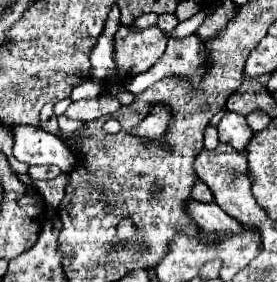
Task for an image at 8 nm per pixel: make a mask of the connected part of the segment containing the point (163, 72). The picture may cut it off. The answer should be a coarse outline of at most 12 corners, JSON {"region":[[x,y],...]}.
{"region":[[198,35],[170,39],[164,57],[124,83],[138,95],[164,77],[200,83],[206,55]]}

